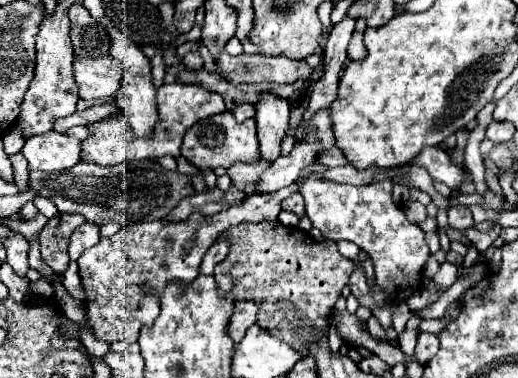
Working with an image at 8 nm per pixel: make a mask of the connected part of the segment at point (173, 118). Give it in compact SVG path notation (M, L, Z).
M163 84L157 90L157 106L159 106L159 122L155 126L153 138L143 138L143 154L147 158L159 158L165 154L179 156L181 154L181 140L185 130L191 128L195 122L225 112L225 102L219 94L209 92L195 84Z

